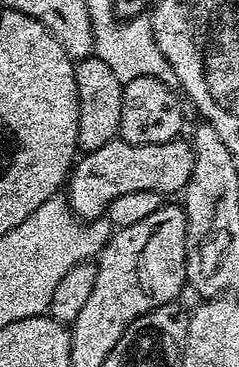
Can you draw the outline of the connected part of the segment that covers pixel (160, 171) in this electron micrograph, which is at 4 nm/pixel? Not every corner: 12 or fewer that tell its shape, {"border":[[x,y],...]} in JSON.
{"border":[[116,138],[78,157],[65,195],[95,222],[113,198],[182,193],[193,174],[187,138]]}

